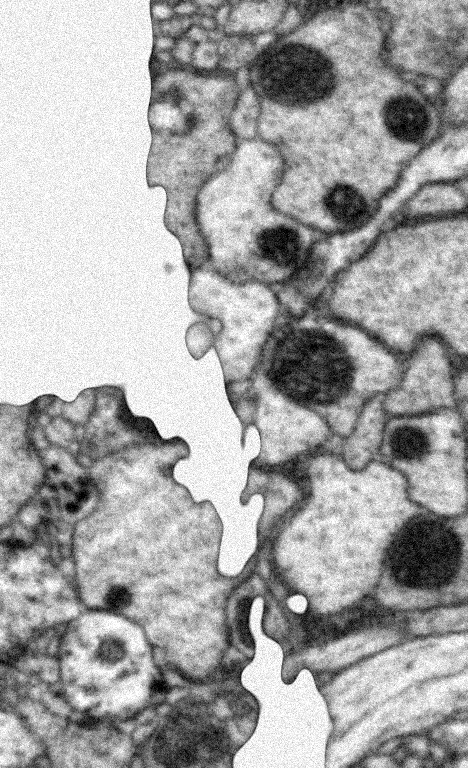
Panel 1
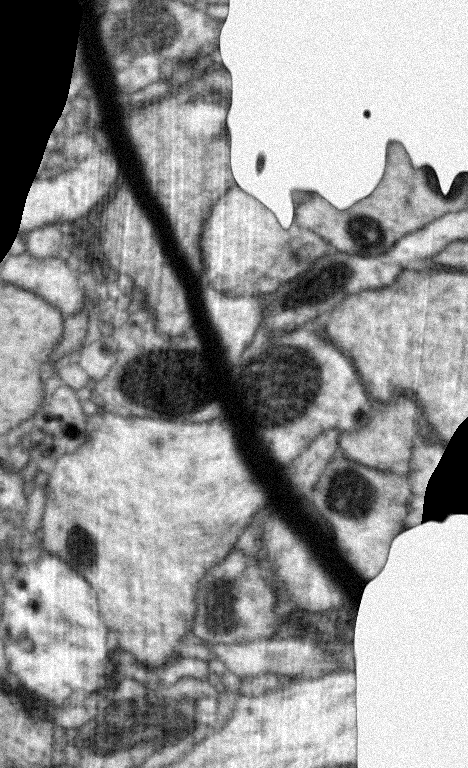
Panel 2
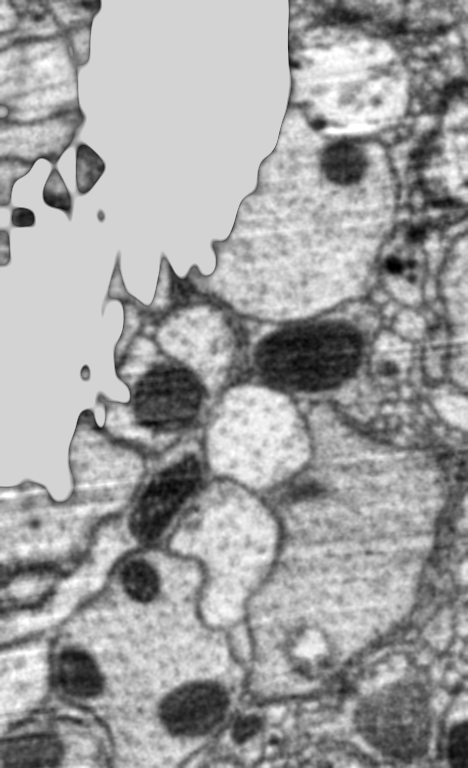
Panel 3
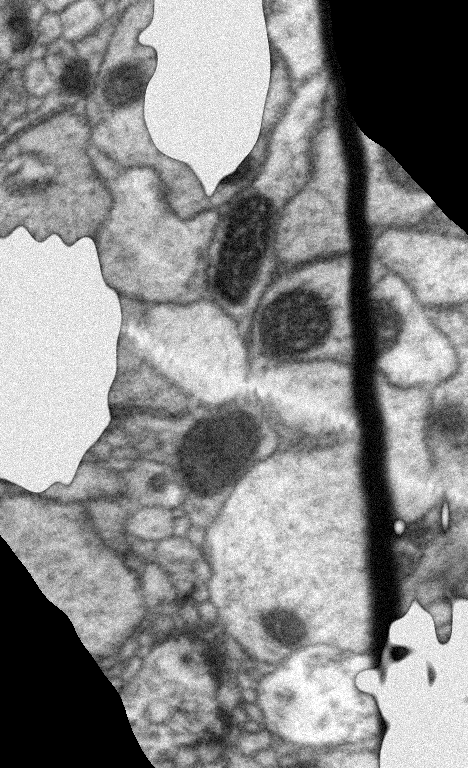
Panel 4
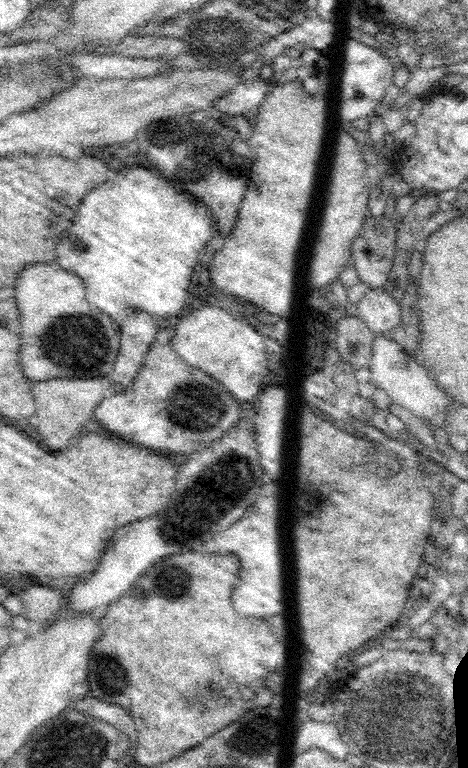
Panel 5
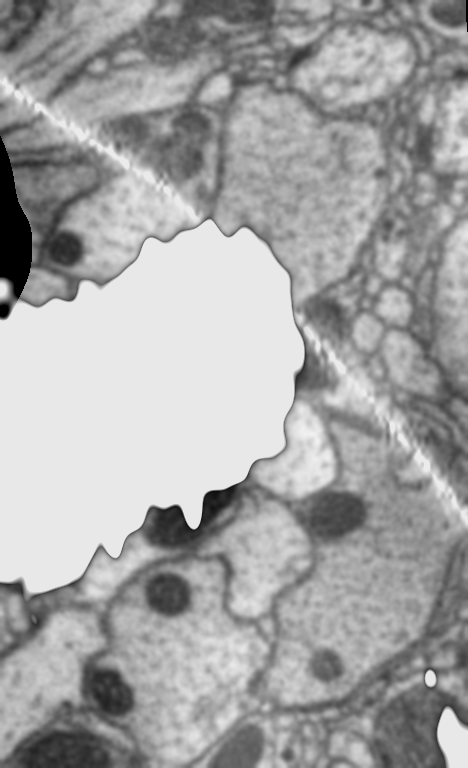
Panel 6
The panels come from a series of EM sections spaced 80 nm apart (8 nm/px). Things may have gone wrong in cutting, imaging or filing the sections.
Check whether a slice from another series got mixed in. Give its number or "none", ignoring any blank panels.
none

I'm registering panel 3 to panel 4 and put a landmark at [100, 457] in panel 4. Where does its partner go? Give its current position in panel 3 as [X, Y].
[410, 401]

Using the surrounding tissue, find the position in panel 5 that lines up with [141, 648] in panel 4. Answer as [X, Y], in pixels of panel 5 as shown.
[448, 201]

